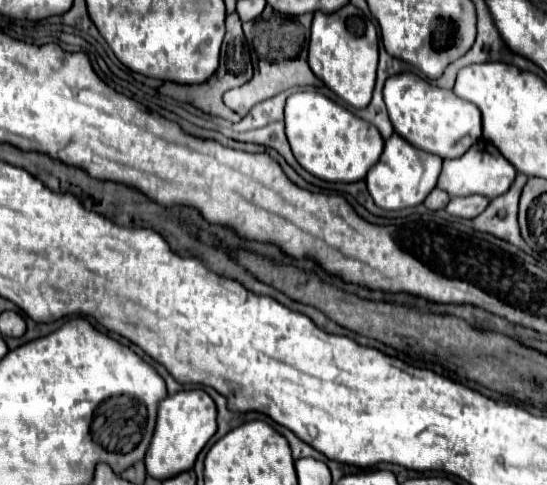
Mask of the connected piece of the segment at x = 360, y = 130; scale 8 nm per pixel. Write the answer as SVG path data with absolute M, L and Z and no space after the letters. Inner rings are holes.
M298 92L286 102L286 136L298 164L326 182L358 182L378 162L384 140L376 126L318 92Z

